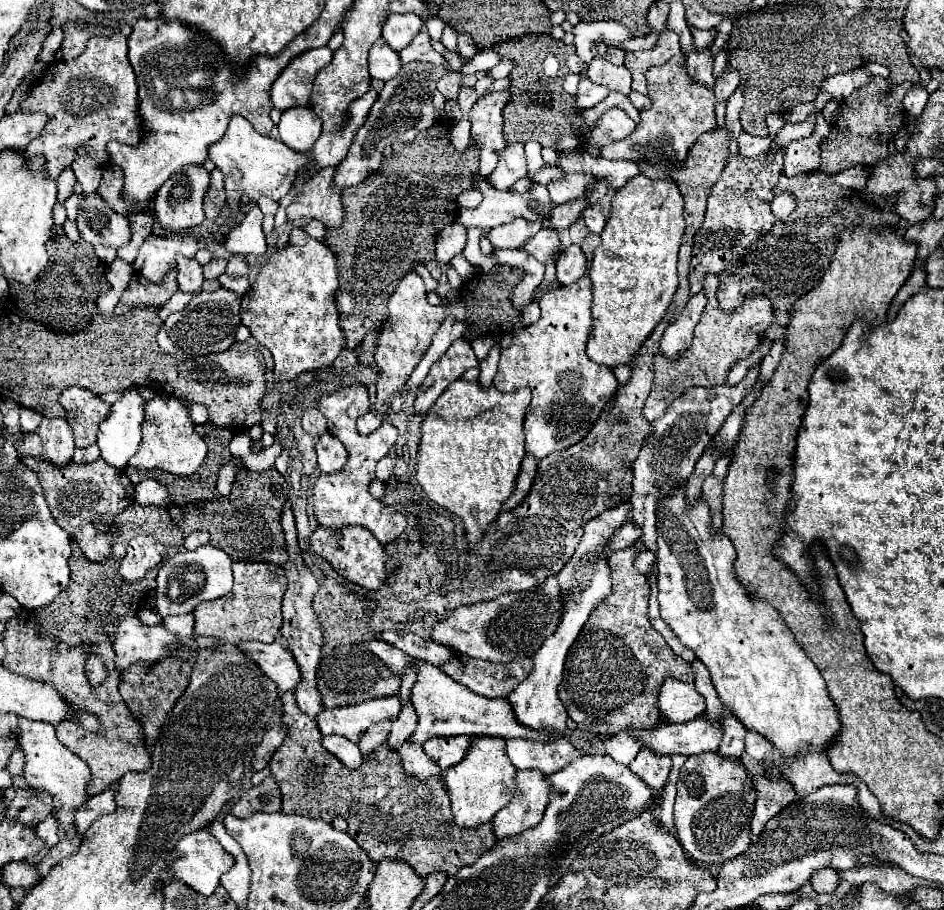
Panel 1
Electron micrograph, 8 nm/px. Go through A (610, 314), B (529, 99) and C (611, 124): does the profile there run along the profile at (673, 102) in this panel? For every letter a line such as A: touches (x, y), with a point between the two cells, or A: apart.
A: touches (653, 180)
B: apart
C: touches (617, 140)

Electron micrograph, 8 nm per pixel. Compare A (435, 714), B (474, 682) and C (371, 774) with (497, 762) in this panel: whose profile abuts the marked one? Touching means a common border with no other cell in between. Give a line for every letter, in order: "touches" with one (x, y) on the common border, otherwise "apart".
A: touches (491, 736)
B: apart
C: touches (451, 811)

